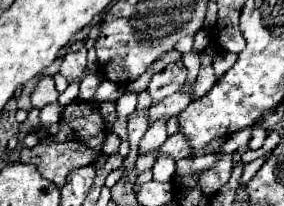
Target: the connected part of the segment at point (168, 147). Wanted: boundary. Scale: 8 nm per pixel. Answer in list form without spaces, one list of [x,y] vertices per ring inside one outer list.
[[[176,132],[174,136],[168,136],[168,140],[160,146],[160,156],[164,154],[170,154],[174,160],[180,160],[180,158],[186,158],[190,156],[192,148],[186,140],[186,136],[182,132]]]

